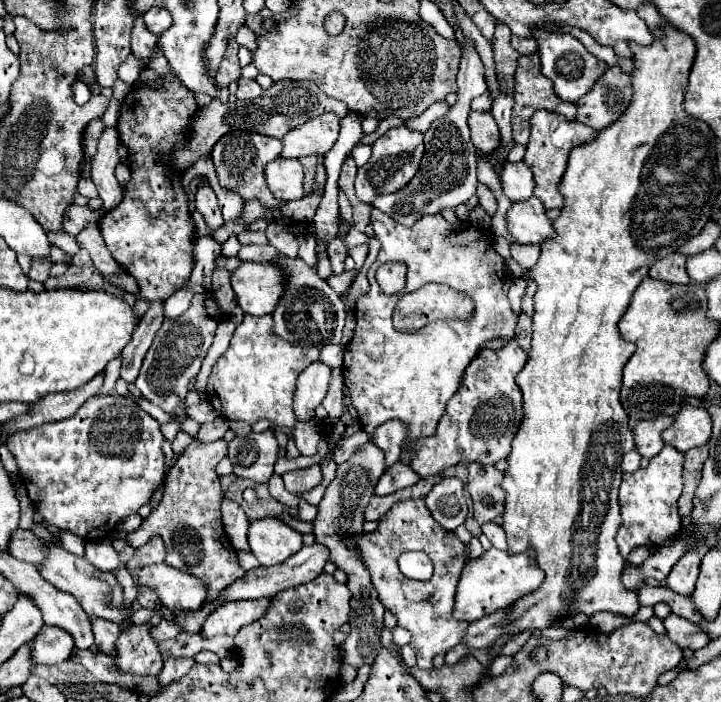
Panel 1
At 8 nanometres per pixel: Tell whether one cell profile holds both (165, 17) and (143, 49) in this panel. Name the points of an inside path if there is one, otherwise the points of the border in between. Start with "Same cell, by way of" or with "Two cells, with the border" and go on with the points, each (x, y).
Two cells, with the border (142, 15), (147, 30), (149, 30), (149, 32), (152, 32), (153, 34), (158, 35)

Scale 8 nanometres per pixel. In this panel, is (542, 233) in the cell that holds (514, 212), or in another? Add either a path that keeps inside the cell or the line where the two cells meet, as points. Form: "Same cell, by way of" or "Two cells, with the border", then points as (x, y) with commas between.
Same cell, by way of (528, 223)

